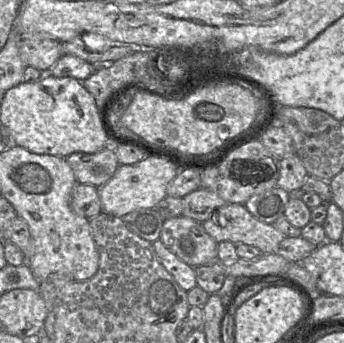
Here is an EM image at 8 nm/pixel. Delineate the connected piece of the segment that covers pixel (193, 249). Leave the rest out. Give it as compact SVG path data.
M180 215L163 222L159 240L179 259L192 267L198 267L217 261L218 243L205 231L202 222Z

